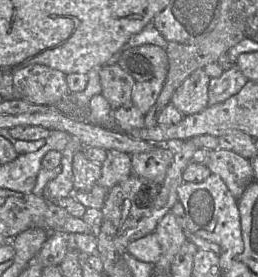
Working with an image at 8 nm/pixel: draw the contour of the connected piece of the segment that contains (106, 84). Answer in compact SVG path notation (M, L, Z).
M118 63L106 64L101 67L101 93L109 102L113 110L132 101L132 93L135 84L135 79Z

